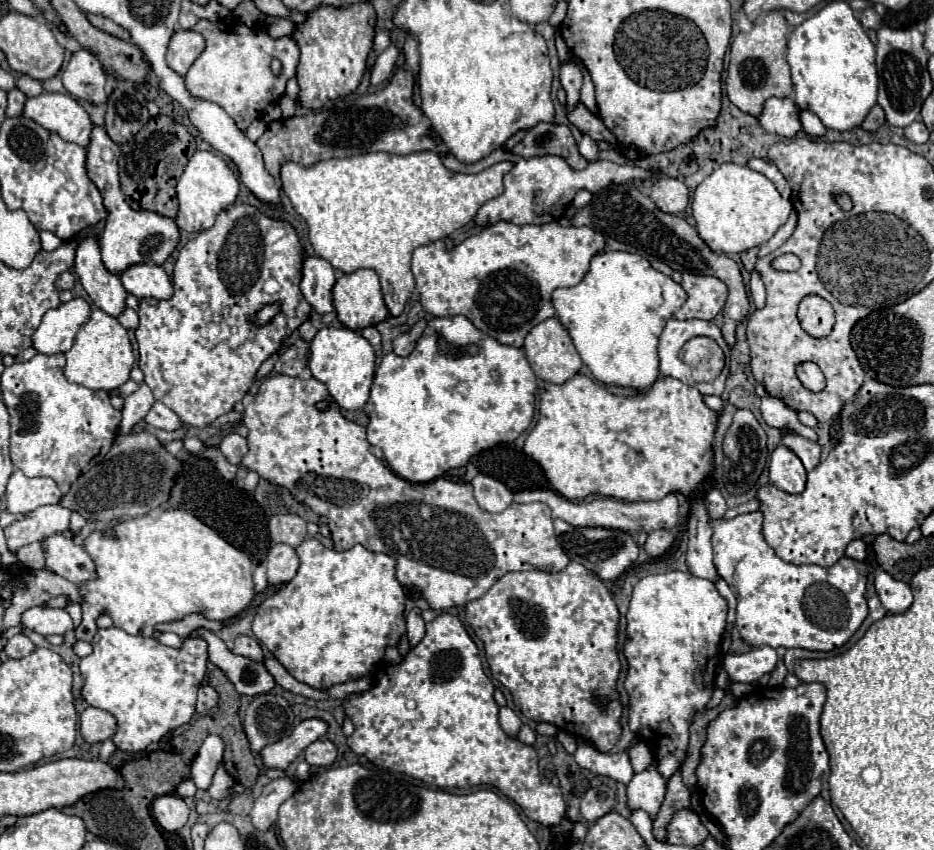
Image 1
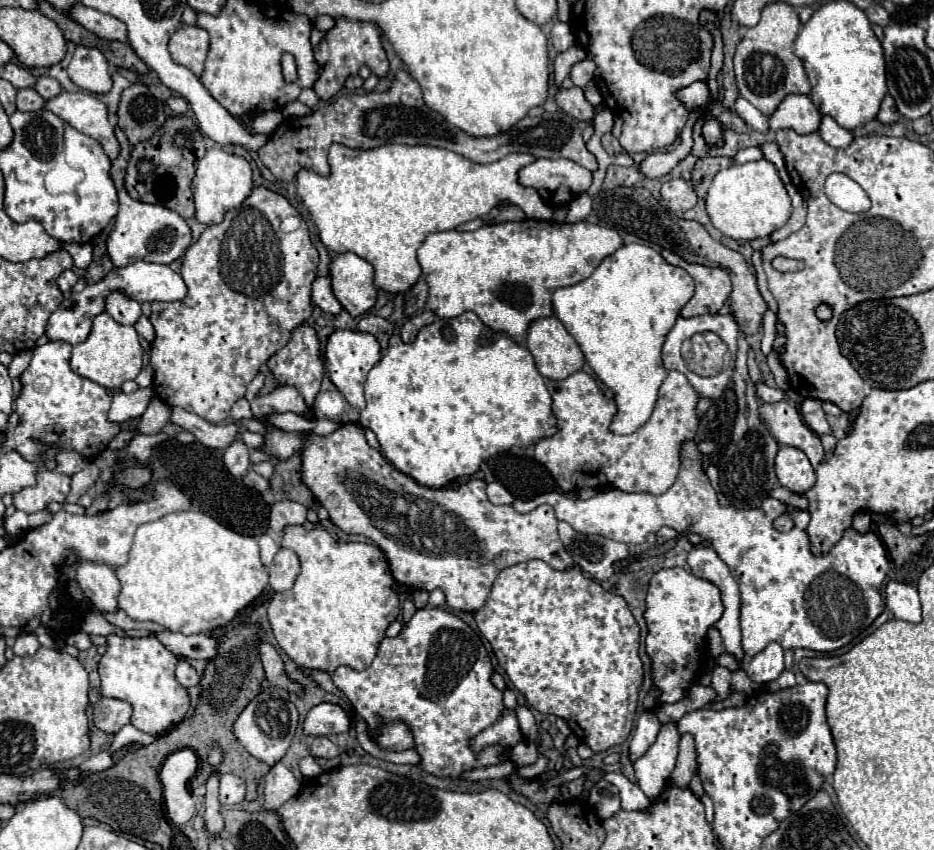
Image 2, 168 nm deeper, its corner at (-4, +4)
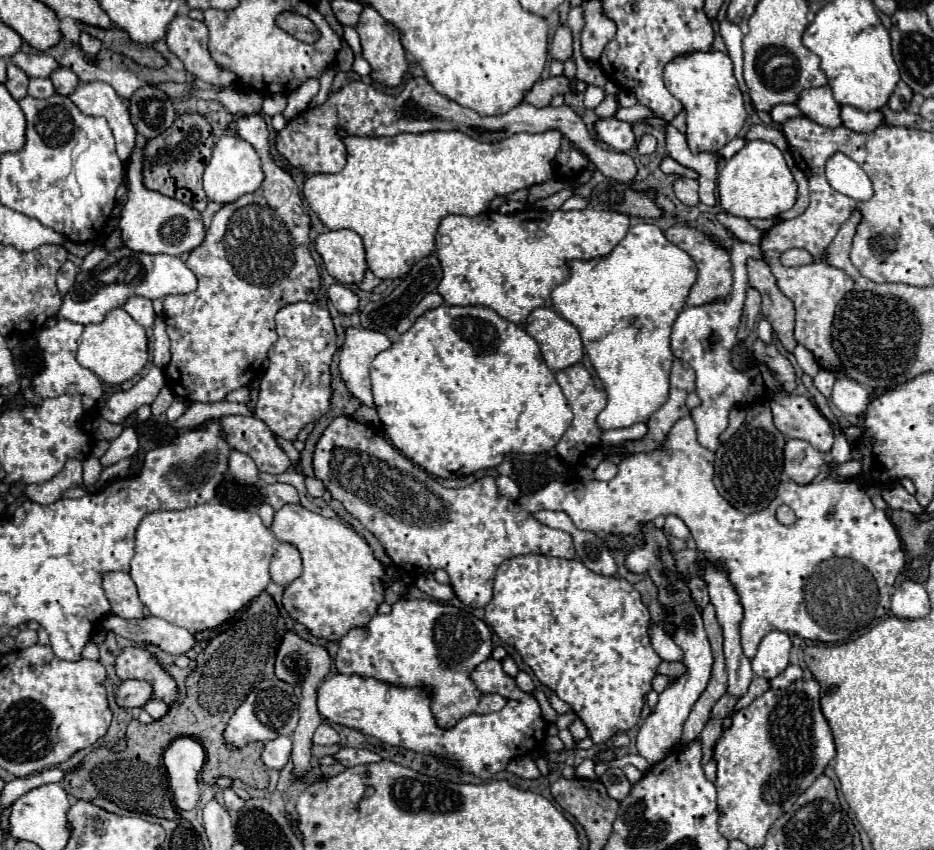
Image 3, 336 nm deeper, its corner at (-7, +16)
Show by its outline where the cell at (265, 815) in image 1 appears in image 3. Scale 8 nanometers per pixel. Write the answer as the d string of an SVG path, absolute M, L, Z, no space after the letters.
M278 736L264 744L262 762L272 770L282 770L286 766L286 762L290 760L290 752L292 752L290 736Z

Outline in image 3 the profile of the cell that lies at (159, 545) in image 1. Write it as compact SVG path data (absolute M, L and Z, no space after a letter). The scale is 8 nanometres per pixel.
M198 504L194 508L186 508L186 510L158 510L158 512L150 512L144 516L144 520L140 522L138 526L138 532L136 532L136 554L132 558L132 568L130 568L130 576L132 580L136 582L138 586L138 594L140 594L140 600L144 602L144 606L148 608L148 612L152 616L158 616L158 618L164 618L176 626L182 626L190 632L200 632L200 630L208 630L208 628L216 628L220 626L224 620L228 620L230 616L234 616L242 606L246 606L252 598L256 598L268 584L270 584L270 572L268 572L268 566L270 566L270 558L274 554L274 544L276 544L276 538L274 534L270 532L270 528L266 528L260 520L260 516L252 510L234 510L230 506L224 506L224 504Z

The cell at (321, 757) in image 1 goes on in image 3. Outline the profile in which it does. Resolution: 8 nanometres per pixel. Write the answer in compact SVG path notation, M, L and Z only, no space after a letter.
M320 724L320 728L316 728L314 734L314 744L338 744L338 732L330 726L330 724Z

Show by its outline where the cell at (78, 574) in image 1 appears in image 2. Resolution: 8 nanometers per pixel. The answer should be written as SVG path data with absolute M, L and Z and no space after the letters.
M79 560L75 578L95 608L101 612L117 608L117 592L121 586L115 572L107 564Z

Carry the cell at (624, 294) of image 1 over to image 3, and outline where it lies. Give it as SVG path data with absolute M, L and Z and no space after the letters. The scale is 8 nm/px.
M636 224L630 226L624 240L608 256L592 260L570 260L568 270L568 280L552 290L552 310L578 328L584 350L604 384L608 404L596 418L598 428L612 430L646 422L668 400L668 376L674 360L670 350L670 332L676 316L684 308L692 284L696 282L694 260L676 244L668 242L658 226Z

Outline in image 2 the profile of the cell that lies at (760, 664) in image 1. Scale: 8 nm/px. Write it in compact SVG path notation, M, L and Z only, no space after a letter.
M771 642L767 648L763 648L759 654L755 654L745 668L747 676L753 682L771 682L775 680L781 672L785 670L783 666L783 648L777 642Z

